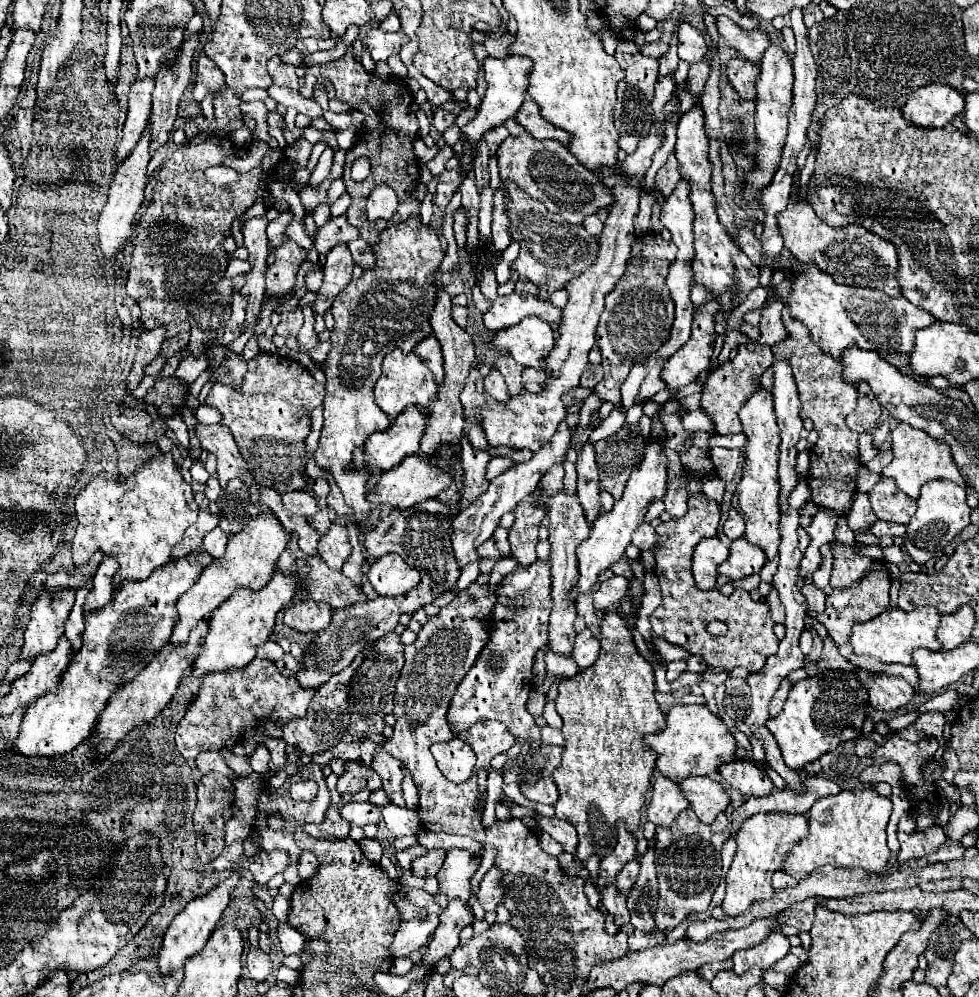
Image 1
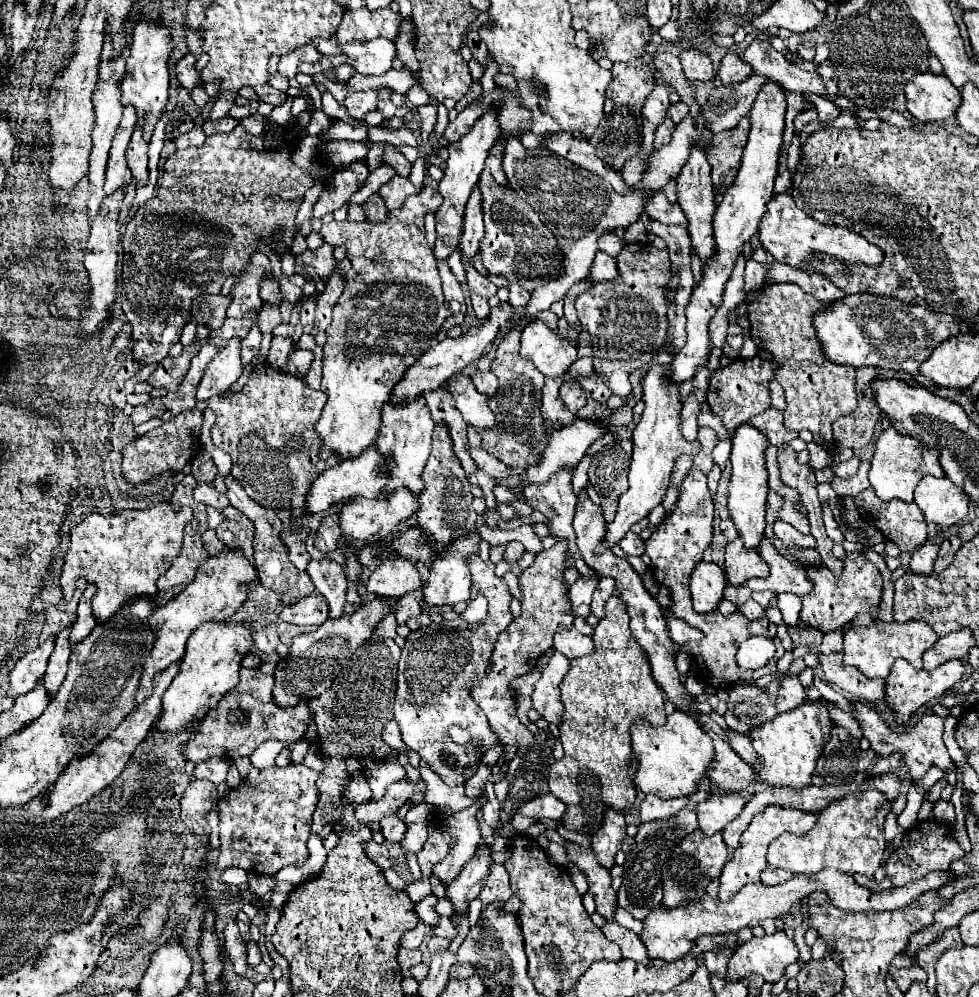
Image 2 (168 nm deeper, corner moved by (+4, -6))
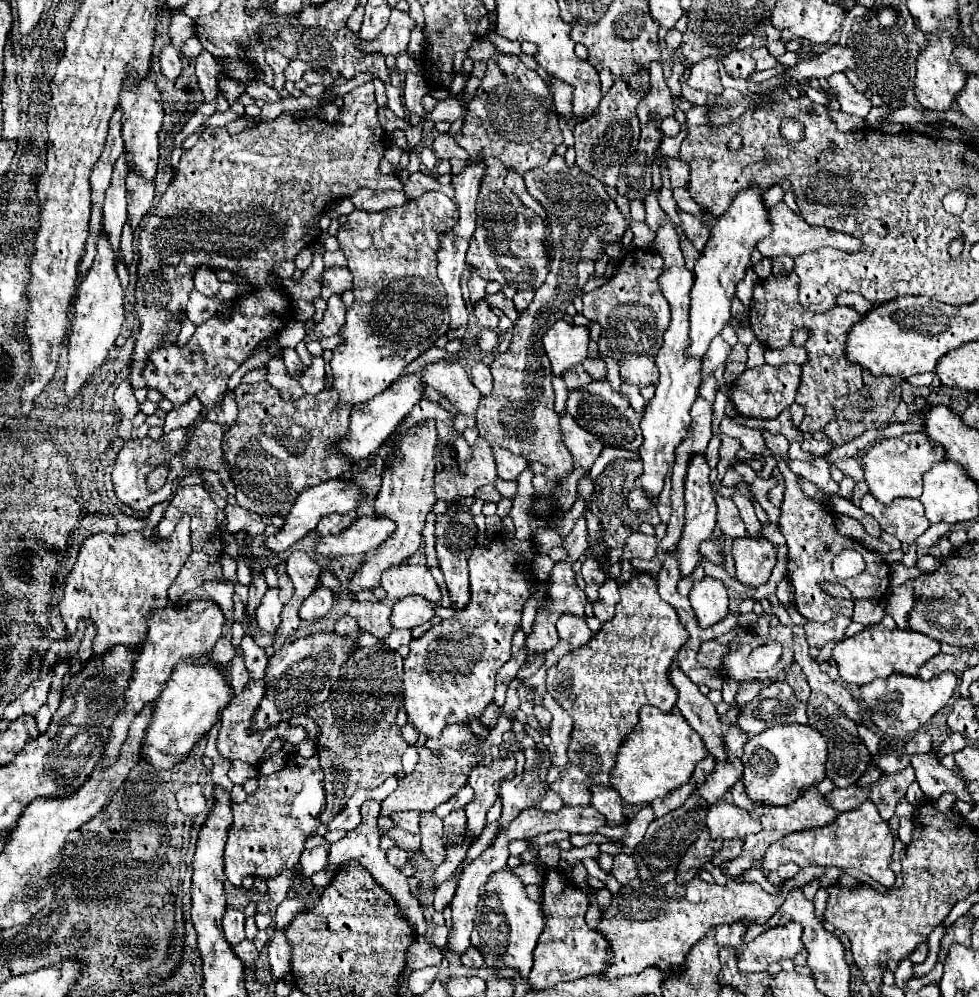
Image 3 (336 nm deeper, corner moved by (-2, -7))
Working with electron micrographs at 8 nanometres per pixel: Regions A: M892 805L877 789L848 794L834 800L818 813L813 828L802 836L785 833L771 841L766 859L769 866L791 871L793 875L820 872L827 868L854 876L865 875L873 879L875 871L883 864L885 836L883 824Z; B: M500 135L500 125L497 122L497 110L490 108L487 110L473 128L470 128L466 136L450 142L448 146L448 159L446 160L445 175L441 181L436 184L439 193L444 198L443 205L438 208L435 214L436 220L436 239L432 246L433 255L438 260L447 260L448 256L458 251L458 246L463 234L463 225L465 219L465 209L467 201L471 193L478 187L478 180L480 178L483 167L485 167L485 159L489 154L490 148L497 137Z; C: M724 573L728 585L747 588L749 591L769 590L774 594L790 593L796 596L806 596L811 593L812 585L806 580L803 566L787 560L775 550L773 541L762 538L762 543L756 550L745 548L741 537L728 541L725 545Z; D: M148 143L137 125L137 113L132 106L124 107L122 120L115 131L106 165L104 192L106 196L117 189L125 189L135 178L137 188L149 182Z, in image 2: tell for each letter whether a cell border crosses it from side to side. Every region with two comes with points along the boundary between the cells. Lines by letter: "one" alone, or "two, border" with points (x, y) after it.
A: one
B: one
C: two, border (756, 549), (758, 555), (768, 566), (769, 572), (765, 577), (751, 577), (742, 585)
D: two, border (138, 125), (133, 129), (125, 149), (126, 166), (132, 176)

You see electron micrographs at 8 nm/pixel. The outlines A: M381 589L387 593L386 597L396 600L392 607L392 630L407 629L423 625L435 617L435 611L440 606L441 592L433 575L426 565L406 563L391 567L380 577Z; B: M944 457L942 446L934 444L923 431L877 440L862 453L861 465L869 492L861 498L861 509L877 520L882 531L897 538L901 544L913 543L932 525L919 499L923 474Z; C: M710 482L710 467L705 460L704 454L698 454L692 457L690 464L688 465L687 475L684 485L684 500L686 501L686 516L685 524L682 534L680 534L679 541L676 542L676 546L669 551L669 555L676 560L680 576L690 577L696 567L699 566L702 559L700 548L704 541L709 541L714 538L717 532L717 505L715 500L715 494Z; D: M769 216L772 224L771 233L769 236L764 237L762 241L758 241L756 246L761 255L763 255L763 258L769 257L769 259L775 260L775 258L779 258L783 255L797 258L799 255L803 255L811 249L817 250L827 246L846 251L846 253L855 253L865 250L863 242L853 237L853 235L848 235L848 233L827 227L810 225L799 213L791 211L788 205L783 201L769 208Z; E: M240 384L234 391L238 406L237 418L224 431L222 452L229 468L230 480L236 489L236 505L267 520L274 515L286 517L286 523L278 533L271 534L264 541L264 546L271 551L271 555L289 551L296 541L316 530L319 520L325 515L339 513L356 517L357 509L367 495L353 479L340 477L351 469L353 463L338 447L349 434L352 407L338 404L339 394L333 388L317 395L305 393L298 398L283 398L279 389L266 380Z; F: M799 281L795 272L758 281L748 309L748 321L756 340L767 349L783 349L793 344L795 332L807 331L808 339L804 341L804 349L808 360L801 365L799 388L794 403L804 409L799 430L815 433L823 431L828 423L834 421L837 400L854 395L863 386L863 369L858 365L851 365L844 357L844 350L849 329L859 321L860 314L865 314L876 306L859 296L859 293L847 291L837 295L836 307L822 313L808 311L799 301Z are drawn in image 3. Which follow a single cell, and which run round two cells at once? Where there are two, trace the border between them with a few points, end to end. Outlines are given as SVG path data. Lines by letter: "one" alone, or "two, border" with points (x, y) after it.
A: two, border (396, 600), (402, 596), (414, 594), (438, 602)
B: two, border (868, 493), (870, 492), (884, 504), (888, 504), (897, 497), (918, 499)
C: one
D: one
E: two, border (339, 476), (323, 480), (305, 488), (298, 495), (286, 516)
F: two, border (836, 306), (845, 305), (851, 307), (859, 314)

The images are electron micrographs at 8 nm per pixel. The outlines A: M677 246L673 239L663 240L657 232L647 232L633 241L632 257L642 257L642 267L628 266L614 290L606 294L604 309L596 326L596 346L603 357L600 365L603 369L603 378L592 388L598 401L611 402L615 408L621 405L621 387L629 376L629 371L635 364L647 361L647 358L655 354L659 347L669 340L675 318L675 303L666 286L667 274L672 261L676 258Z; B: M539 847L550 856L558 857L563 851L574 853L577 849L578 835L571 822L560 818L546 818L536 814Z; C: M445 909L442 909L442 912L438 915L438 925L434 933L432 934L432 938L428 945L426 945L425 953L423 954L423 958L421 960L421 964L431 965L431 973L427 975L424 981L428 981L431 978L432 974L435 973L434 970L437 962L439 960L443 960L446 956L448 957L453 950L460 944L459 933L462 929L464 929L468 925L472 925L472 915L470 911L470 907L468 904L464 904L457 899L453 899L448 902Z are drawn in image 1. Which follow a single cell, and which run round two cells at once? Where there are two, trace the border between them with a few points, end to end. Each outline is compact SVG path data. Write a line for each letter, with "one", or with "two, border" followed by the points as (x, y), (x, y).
A: one
B: two, border (539, 831), (542, 830), (551, 835), (562, 846), (563, 850)
C: one

